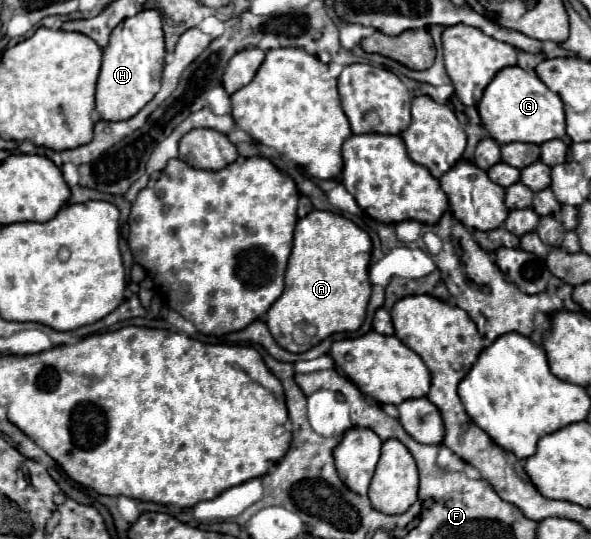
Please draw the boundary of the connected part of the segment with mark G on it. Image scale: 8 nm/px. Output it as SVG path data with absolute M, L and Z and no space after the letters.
M517 65L505 67L497 73L497 77L487 85L477 111L483 127L499 145L513 141L541 145L545 141L565 137L565 111L561 97L547 89L535 71L525 71Z

